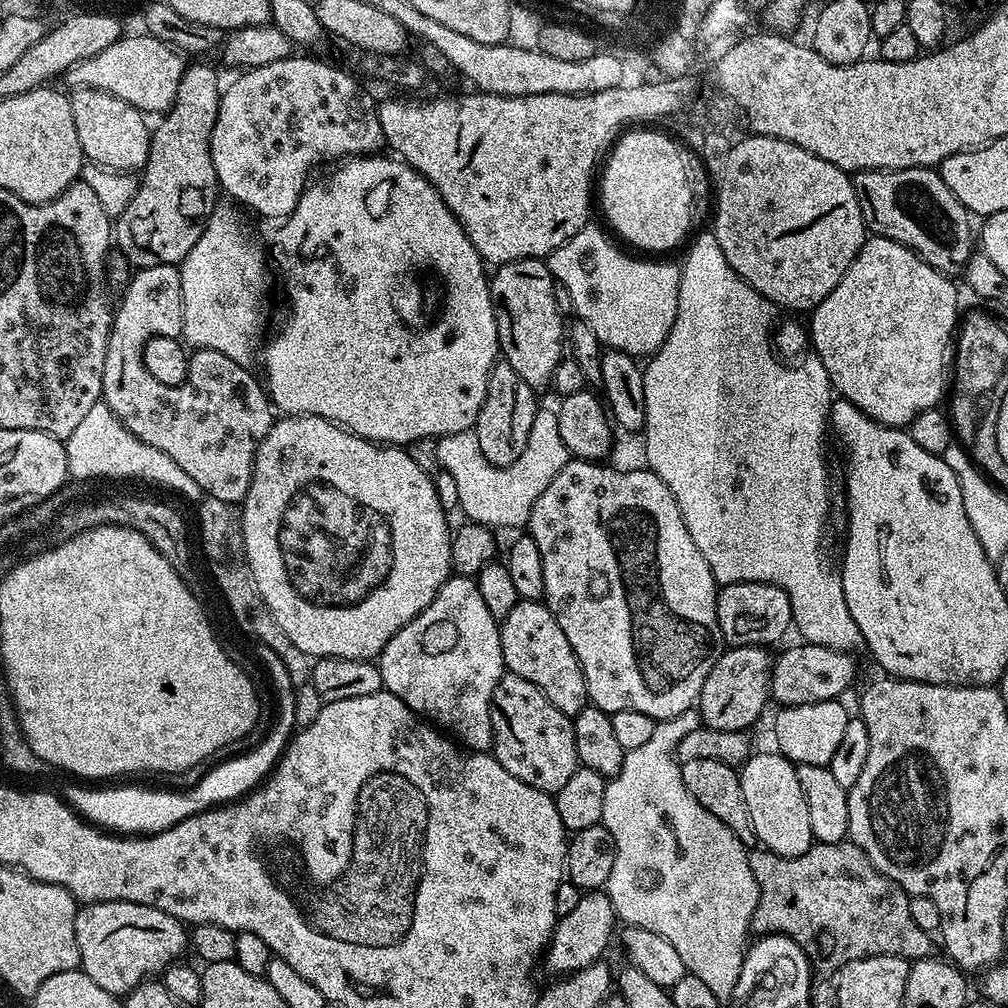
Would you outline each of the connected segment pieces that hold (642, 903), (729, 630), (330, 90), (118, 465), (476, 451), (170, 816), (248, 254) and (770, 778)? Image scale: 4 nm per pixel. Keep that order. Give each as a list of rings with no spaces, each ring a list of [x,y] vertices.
[[[675,716],[674,722],[668,721],[668,728],[663,728],[660,723],[657,723],[656,733],[650,737],[650,742],[625,752],[622,770],[617,776],[611,777],[608,780],[606,798],[602,801],[602,818],[600,823],[610,832],[614,840],[614,850],[616,853],[614,854],[614,866],[610,871],[606,891],[616,911],[617,921],[623,922],[628,926],[645,928],[654,934],[662,934],[662,938],[666,938],[666,942],[670,942],[670,946],[674,946],[674,950],[678,950],[678,954],[682,954],[682,962],[685,969],[691,975],[702,978],[702,982],[706,982],[706,986],[710,986],[710,990],[715,994],[717,1000],[728,1002],[733,999],[736,987],[738,986],[738,974],[742,974],[744,953],[746,945],[750,940],[752,915],[758,906],[758,882],[750,870],[750,862],[748,861],[749,849],[746,845],[725,824],[718,822],[718,818],[714,818],[714,814],[710,814],[710,810],[706,810],[706,806],[702,806],[702,802],[698,802],[698,798],[694,798],[694,794],[690,794],[690,790],[686,790],[686,786],[682,782],[681,761],[677,760],[674,755],[676,744],[682,738],[686,738],[686,734],[684,733],[684,722],[682,722],[680,716]]]
[[[745,580],[743,584],[725,584],[716,593],[716,613],[720,639],[728,648],[772,646],[794,624],[792,598],[777,584]]]
[[[293,54],[266,66],[241,71],[237,76],[240,77],[229,88],[227,85],[223,89],[210,141],[210,154],[219,187],[223,191],[225,188],[233,196],[233,201],[238,200],[253,208],[260,216],[288,217],[304,193],[310,180],[308,171],[315,164],[371,156],[385,147],[376,113],[377,101],[368,97],[367,90],[350,73],[324,60]]]
[[[106,403],[90,406],[82,422],[78,422],[74,434],[67,436],[64,449],[68,455],[68,471],[77,481],[89,482],[95,476],[117,476],[120,480],[149,480],[150,483],[161,484],[193,502],[201,499],[198,482],[194,482],[194,478],[190,478],[190,474],[186,474],[186,470],[182,470],[182,466],[174,462],[174,458],[162,454],[162,450],[154,450],[154,446],[130,434],[130,430],[126,430],[124,423]]]
[[[537,407],[534,414],[534,426],[530,426],[530,438],[526,438],[526,450],[518,454],[518,458],[510,466],[499,468],[490,462],[482,454],[482,450],[476,441],[475,431],[469,430],[458,434],[446,434],[435,441],[436,460],[444,467],[446,475],[452,479],[452,488],[456,491],[456,500],[460,503],[460,508],[465,512],[467,519],[474,524],[484,524],[493,530],[500,528],[520,528],[523,529],[528,523],[534,502],[542,495],[542,490],[554,482],[554,474],[562,470],[570,459],[570,453],[566,442],[562,442],[562,434],[558,431],[558,418],[555,411],[550,407]]]
[[[261,647],[259,651],[260,660],[276,687],[277,698],[280,699],[280,717],[277,718],[276,725],[245,756],[222,761],[185,792],[155,792],[152,788],[68,788],[62,792],[63,799],[70,802],[85,820],[105,830],[116,834],[151,834],[165,832],[167,828],[173,828],[178,822],[205,812],[207,808],[235,802],[247,796],[275,768],[297,727],[294,718],[296,688],[292,685],[290,674],[274,650]]]
[[[222,204],[213,207],[202,238],[194,242],[194,250],[190,250],[184,263],[179,265],[184,303],[182,336],[193,349],[218,351],[248,366],[252,355],[255,352],[257,355],[261,347],[260,335],[264,332],[264,287],[268,284],[268,272],[264,269],[266,252],[244,233],[231,208],[233,205]]]
[[[771,751],[749,755],[739,769],[742,798],[746,798],[746,810],[757,841],[767,851],[777,852],[780,856],[801,856],[814,843],[806,794],[802,794],[802,782],[798,782],[797,765],[779,751]]]

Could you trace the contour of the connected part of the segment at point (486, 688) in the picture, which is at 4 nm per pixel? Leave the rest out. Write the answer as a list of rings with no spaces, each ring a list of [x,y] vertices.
[[[449,575],[447,582],[440,587],[438,594],[430,602],[430,606],[426,606],[426,610],[422,610],[406,626],[402,626],[402,630],[398,630],[398,634],[394,634],[394,638],[390,638],[390,642],[386,642],[386,646],[380,651],[378,663],[384,688],[390,694],[402,698],[402,702],[406,702],[406,706],[410,706],[410,710],[416,713],[417,716],[431,722],[437,729],[451,734],[465,749],[473,752],[488,752],[493,747],[492,695],[494,694],[494,686],[498,686],[498,682],[504,676],[506,669],[504,667],[504,659],[502,658],[500,625],[490,614],[490,610],[486,607],[486,602],[482,602],[482,594],[478,590],[473,577]]]

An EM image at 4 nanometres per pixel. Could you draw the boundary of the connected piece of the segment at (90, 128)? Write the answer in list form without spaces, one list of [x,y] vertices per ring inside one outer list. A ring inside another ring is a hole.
[[[77,88],[70,99],[74,110],[74,130],[78,130],[78,142],[91,163],[113,170],[143,169],[150,139],[150,124],[144,121],[147,120],[145,113],[101,88]]]

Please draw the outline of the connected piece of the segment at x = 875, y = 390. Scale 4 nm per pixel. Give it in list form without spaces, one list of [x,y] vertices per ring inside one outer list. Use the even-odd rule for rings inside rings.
[[[875,234],[869,235],[864,244],[858,250],[854,262],[846,270],[842,282],[830,290],[828,297],[813,308],[810,313],[812,326],[810,324],[810,348],[815,355],[819,356],[822,366],[826,366],[826,374],[830,378],[833,389],[843,399],[849,400],[856,408],[860,408],[871,420],[876,420],[880,424],[887,424],[890,428],[904,428],[911,425],[912,419],[926,410],[937,407],[946,396],[946,376],[944,371],[950,368],[950,349],[954,344],[954,333],[958,328],[958,316],[956,320],[956,288],[951,284],[949,277],[945,273],[934,270],[920,256],[917,256],[912,249],[905,244],[894,242],[885,236]]]

